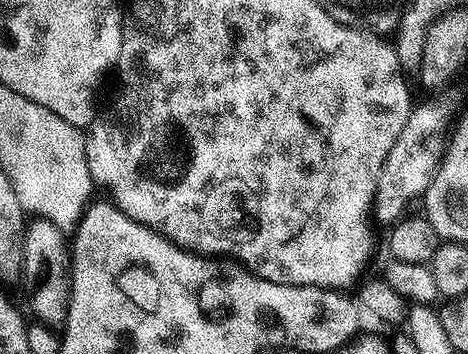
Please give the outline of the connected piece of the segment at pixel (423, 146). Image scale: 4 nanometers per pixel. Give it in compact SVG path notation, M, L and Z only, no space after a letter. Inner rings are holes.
M420 105L410 112L407 123L403 123L403 131L399 131L399 139L395 139L395 147L391 147L391 155L387 155L383 171L379 171L379 183L371 213L374 218L377 216L385 227L392 226L405 216L405 208L407 203L411 203L411 199L424 197L441 165L441 157L445 154L451 121L441 117L439 110Z

